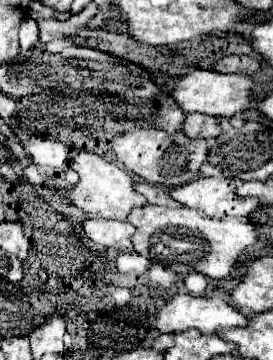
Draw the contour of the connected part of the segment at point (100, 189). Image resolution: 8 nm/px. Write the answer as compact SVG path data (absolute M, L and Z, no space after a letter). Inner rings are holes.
M81 151L77 157L73 157L71 163L79 175L77 185L71 189L71 201L77 207L85 209L89 215L123 221L123 219L127 219L127 213L131 213L133 207L147 203L147 199L135 191L135 181L131 179L131 175L125 169L117 167L115 163L105 161L101 155Z

